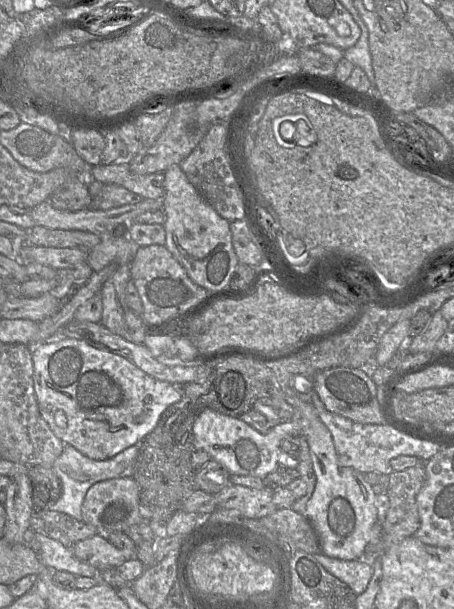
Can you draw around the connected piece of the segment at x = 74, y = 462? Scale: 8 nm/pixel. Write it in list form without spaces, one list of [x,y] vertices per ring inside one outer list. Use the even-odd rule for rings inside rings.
[[[64,444],[61,455],[55,460],[52,466],[61,481],[62,495],[53,504],[51,510],[59,511],[75,518],[76,520],[82,521],[81,507],[88,489],[100,481],[132,477],[140,445],[141,444],[135,444],[110,459],[100,461],[90,459],[73,446]]]

